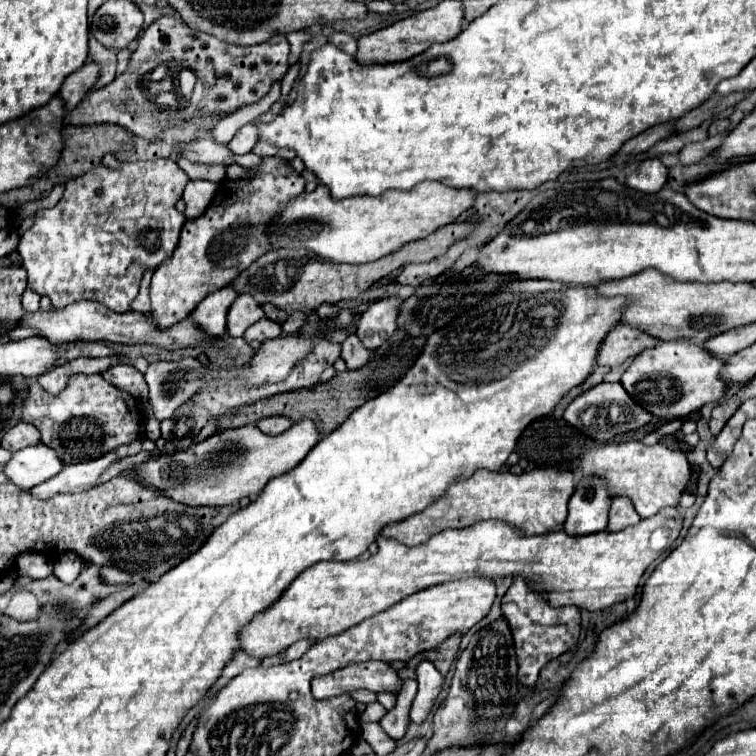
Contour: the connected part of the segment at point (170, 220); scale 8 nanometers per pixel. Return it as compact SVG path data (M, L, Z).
M173 159L121 163L119 169L107 169L107 167L103 167L103 165L97 165L97 167L95 167L93 171L89 171L87 175L81 175L81 177L77 177L77 179L69 179L69 181L65 183L65 195L63 195L63 199L61 199L55 207L51 207L51 209L41 209L41 211L37 211L33 227L27 229L27 231L21 235L21 241L19 241L17 251L19 251L21 259L23 259L23 267L25 267L27 275L29 275L29 287L31 287L33 291L37 291L39 295L49 295L55 309L63 309L63 307L67 307L67 305L71 305L71 303L77 303L77 301L87 299L87 301L97 301L97 303L109 307L109 309L115 311L115 313L125 313L125 311L129 311L131 301L133 301L133 299L137 297L137 293L139 293L139 283L141 283L143 273L145 273L147 269L159 267L159 265L175 251L175 247L177 247L179 233L181 233L181 227L183 227L183 223L185 223L185 215L175 209L175 203L181 199L183 189L185 189L187 183L189 183L187 173L181 171Z

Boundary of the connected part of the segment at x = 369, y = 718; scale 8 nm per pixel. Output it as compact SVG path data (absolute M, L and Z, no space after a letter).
M375 701L375 703L371 703L371 705L367 705L367 709L365 709L365 713L358 714L358 717L361 723L362 722L379 723L383 715L385 715L385 707L383 707L383 705L381 705L381 703L379 703L378 701Z

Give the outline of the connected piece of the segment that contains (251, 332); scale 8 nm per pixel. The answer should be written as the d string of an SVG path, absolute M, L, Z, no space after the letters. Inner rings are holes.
M265 317L265 319L261 319L259 323L251 325L251 327L245 331L243 337L245 337L245 341L259 341L259 343L263 343L263 341L269 341L269 339L277 339L281 333L283 333L283 331L281 331L281 325Z

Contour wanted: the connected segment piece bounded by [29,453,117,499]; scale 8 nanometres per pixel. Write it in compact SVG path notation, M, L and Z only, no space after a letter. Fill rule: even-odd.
M105 453L105 455L97 457L97 459L89 459L89 461L75 463L75 465L65 465L49 481L31 487L29 493L33 497L37 497L37 499L51 499L51 497L55 497L59 493L81 493L81 491L87 491L93 485L97 485L99 475L115 461L117 461L115 453Z

